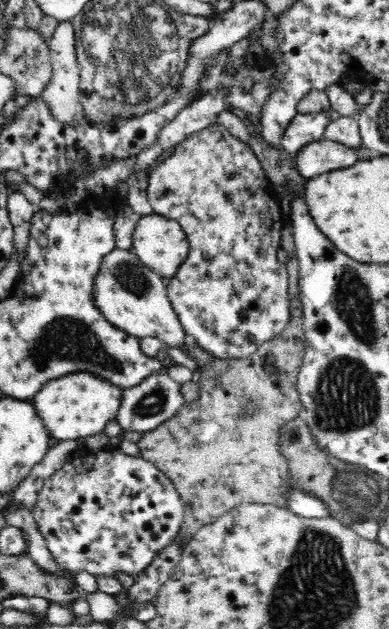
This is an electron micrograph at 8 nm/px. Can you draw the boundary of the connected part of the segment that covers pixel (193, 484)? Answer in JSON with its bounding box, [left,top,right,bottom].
[137,317,305,551]

